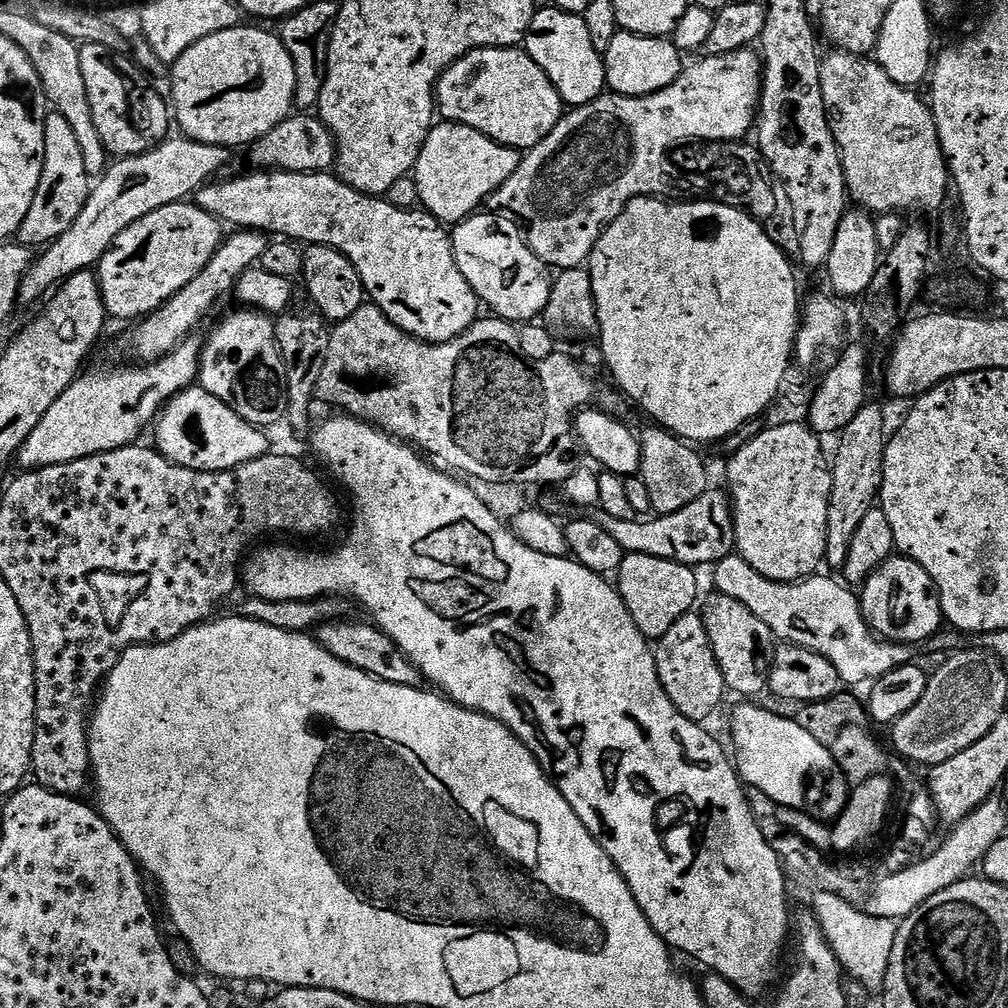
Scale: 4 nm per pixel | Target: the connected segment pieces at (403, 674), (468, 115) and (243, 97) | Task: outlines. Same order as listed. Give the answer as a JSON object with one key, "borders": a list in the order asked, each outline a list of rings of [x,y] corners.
{"borders":[[[[337,618],[329,623],[321,624],[315,629],[314,639],[334,658],[346,662],[346,666],[362,670],[382,682],[390,682],[394,686],[410,686],[419,688],[422,677],[419,670],[406,658],[406,654],[382,629],[371,622],[354,624],[345,618]]],[[[520,46],[515,48],[475,48],[474,51],[467,52],[461,60],[453,62],[453,64],[440,75],[440,80],[436,84],[436,107],[439,115],[443,117],[445,121],[453,124],[465,124],[474,130],[478,130],[482,134],[486,134],[486,138],[490,138],[502,146],[521,150],[538,146],[538,142],[545,140],[550,134],[550,130],[554,130],[554,126],[558,126],[558,122],[566,115],[566,105],[564,100],[560,97],[558,89],[551,84],[550,78],[548,78],[542,68],[534,62],[534,58]]],[[[241,26],[238,28],[231,28],[230,30],[222,30],[218,34],[210,34],[206,38],[202,38],[198,43],[192,44],[186,50],[186,54],[182,54],[176,60],[176,63],[171,65],[170,72],[172,72],[172,104],[174,109],[174,120],[180,123],[180,128],[185,137],[189,140],[197,140],[203,144],[210,146],[222,146],[223,148],[230,148],[239,150],[240,147],[251,146],[260,140],[266,134],[270,134],[270,130],[274,130],[274,126],[278,126],[294,112],[294,101],[296,99],[296,75],[294,74],[294,62],[290,58],[290,54],[286,50],[286,46],[280,41],[279,35],[275,31],[267,32],[264,28],[247,28]]]]}

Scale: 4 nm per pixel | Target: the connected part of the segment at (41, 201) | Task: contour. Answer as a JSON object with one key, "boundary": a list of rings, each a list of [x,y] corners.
{"boundary":[[[49,111],[44,120],[44,165],[42,178],[38,182],[38,190],[34,194],[34,203],[30,205],[30,214],[22,222],[18,233],[19,243],[33,250],[43,249],[53,244],[70,226],[74,226],[78,214],[82,214],[82,206],[86,206],[90,191],[90,177],[82,162],[81,147],[78,146],[77,135],[66,118],[59,112]]]}

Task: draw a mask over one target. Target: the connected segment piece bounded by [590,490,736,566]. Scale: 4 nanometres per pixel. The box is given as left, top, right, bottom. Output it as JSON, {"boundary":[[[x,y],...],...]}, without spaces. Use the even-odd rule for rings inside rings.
{"boundary":[[[706,491],[702,498],[690,502],[690,506],[682,506],[682,510],[674,510],[674,514],[665,516],[653,515],[635,520],[613,518],[597,506],[591,509],[590,518],[602,526],[606,534],[611,534],[626,554],[650,554],[654,558],[666,558],[670,562],[689,566],[715,566],[722,558],[733,555],[736,546],[732,501],[727,491]]]}

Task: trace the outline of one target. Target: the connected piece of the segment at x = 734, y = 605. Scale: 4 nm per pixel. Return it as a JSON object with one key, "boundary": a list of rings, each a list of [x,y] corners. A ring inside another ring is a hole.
{"boundary":[[[712,594],[704,608],[702,604],[702,615],[706,634],[710,634],[714,658],[718,658],[718,666],[722,670],[725,689],[729,693],[737,692],[740,698],[759,697],[768,688],[772,654],[778,647],[770,626],[766,626],[762,618],[750,614],[750,610],[742,606],[742,602],[734,602],[734,598],[719,594]]]}

